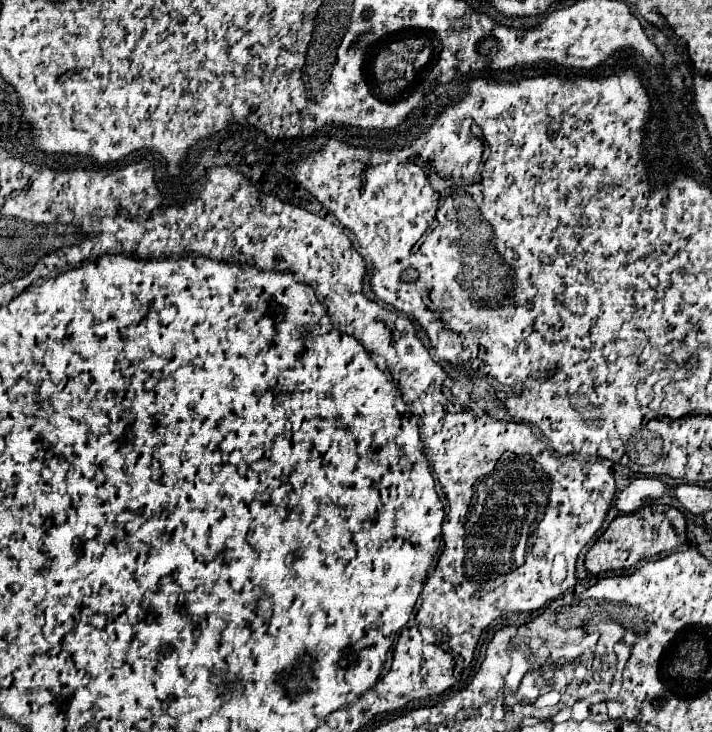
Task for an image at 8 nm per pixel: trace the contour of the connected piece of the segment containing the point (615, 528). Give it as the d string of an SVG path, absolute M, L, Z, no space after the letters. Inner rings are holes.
M648 505L634 515L618 515L610 527L598 537L598 541L586 553L584 565L590 573L606 573L606 571L622 571L634 567L642 559L656 557L664 551L672 551L682 545L686 539L686 519L672 505Z

